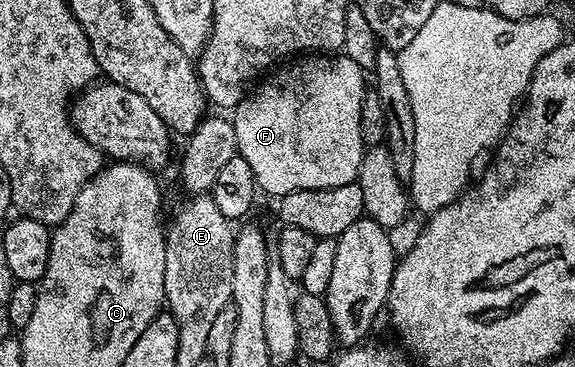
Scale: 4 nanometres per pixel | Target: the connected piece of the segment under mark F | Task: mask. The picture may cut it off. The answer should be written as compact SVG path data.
M343 54L300 58L292 63L296 62L282 69L277 76L270 77L265 84L257 83L230 112L234 138L238 138L236 151L246 158L246 162L250 162L257 189L261 193L269 192L273 198L285 196L294 190L326 190L356 183L366 151L362 129L358 126L366 91L365 69L360 68L358 62L350 62L350 58Z

